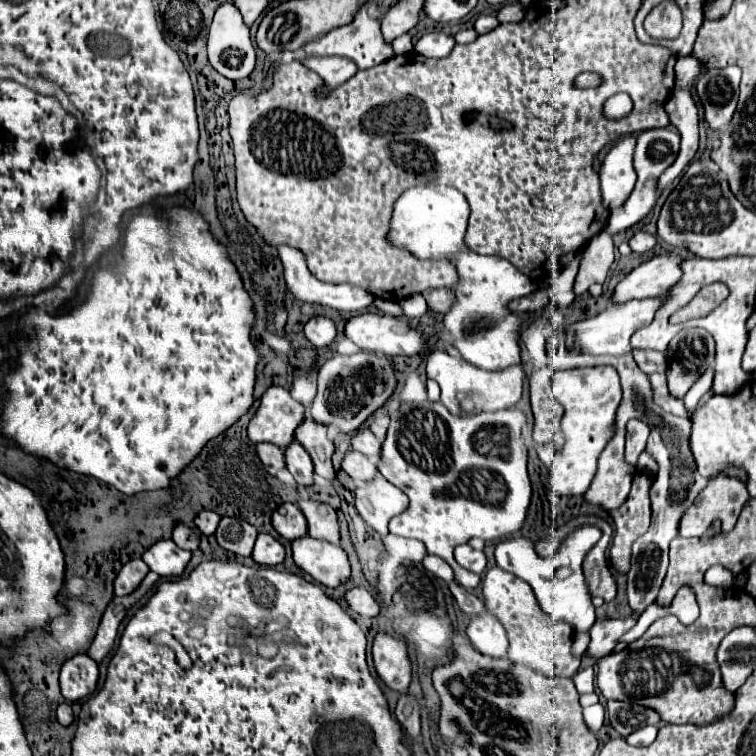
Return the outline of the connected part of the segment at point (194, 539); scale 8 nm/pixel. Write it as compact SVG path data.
M179 524L173 530L173 540L177 546L181 546L183 550L189 550L189 552L199 548L199 532L189 528L189 526L183 526L183 524Z

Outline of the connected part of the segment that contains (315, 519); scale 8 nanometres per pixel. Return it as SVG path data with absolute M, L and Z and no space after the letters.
M299 500L299 508L307 518L309 536L339 544L339 524L335 510L319 500Z

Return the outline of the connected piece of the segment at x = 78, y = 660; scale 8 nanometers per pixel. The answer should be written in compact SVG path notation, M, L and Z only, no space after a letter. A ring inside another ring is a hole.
M87 654L69 658L61 668L61 694L65 700L75 702L95 692L99 680L99 666Z

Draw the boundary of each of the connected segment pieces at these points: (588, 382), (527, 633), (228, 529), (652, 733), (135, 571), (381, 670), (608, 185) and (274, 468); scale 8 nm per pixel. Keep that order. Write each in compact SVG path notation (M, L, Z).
M595 366L595 368L575 368L575 370L557 370L553 374L553 394L565 408L563 416L563 434L565 444L557 452L555 466L549 468L549 486L553 494L585 494L589 488L589 480L575 482L575 472L589 474L589 470L595 470L597 458L601 450L607 446L607 442L615 434L615 414L621 402L621 384L619 374L613 366Z
M499 566L489 568L483 576L483 604L485 610L503 624L509 638L507 656L513 664L523 664L549 678L573 678L577 674L581 658L571 654L573 628L567 622L553 620L545 614L533 594L533 588L525 580L501 570Z
M223 516L215 532L215 538L217 538L217 544L225 550L239 556L251 556L253 544L257 540L257 530L245 520Z
M645 726L645 728L639 728L637 732L631 732L625 740L627 744L631 746L649 746L657 736L657 728L655 726Z
M141 558L127 562L115 578L115 596L127 596L127 594L135 592L141 586L147 572L149 572L149 568Z
M377 634L373 642L373 664L383 684L393 692L405 692L411 682L411 662L401 638Z
M633 136L617 140L599 168L601 194L609 210L621 206L625 196L629 196L629 190L633 190L637 178L633 170L633 148L635 148Z
M267 442L257 444L257 454L259 454L265 470L267 470L271 476L275 476L279 470L285 468L285 456L283 456L283 450L281 450L279 446L267 444Z

